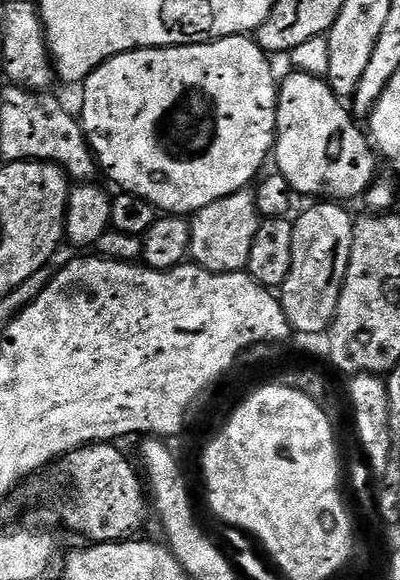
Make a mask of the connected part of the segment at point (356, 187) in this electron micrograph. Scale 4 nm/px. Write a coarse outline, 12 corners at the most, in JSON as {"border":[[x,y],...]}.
{"border":[[325,78],[278,87],[272,162],[295,195],[361,199],[376,151]]}

